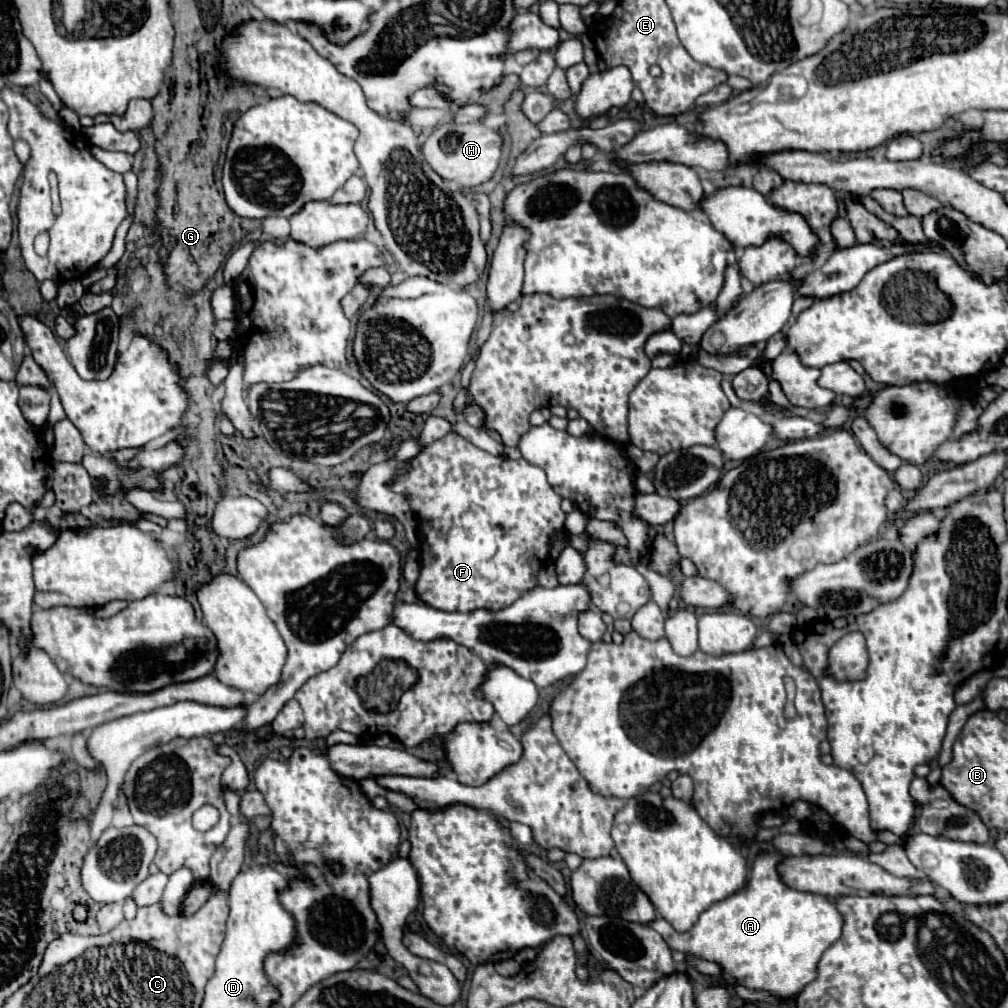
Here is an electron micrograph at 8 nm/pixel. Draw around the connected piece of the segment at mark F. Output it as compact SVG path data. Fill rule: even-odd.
M447 433L443 439L425 447L413 459L413 471L397 477L391 489L409 495L417 515L417 529L421 533L419 557L423 561L417 595L427 605L441 611L499 611L509 607L537 585L535 575L551 549L549 535L563 529L565 523L561 497L551 489L541 467L525 459L513 461L509 457L495 457L457 433Z

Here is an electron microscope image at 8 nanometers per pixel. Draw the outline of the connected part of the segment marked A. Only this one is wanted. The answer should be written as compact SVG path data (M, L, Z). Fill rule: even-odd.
M777 851L757 855L745 887L739 889L737 893L729 895L727 899L717 901L713 907L709 907L699 917L699 921L693 925L691 931L677 933L663 917L653 919L649 923L649 927L655 929L671 949L719 963L725 969L723 975L725 975L727 983L741 983L749 989L765 989L779 997L791 997L791 995L803 991L803 987L817 977L817 963L819 963L821 955L841 937L843 915L837 911L837 905L829 897L815 895L815 893L803 893L803 891L795 891L795 889L787 887L781 881L779 871L777 871L777 867L783 859L785 857Z

